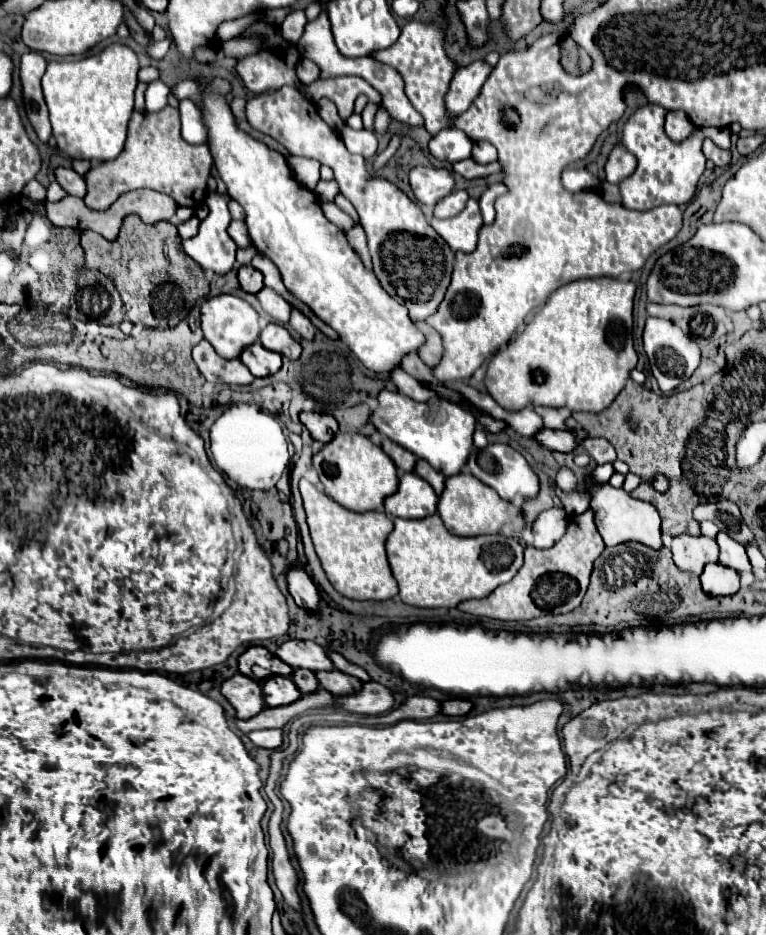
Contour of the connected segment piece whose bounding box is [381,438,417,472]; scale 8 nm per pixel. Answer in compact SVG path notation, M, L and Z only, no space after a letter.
M383 438L381 448L385 450L387 456L391 456L391 460L395 462L397 468L401 468L403 472L413 472L415 462L417 462L417 456L415 456L415 454L407 452L407 450L401 448L399 444L395 444L395 442L391 442L391 440L385 440L385 438Z

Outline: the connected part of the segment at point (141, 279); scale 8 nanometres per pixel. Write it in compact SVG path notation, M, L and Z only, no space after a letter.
M125 216L123 228L115 240L105 240L97 232L83 232L81 246L85 250L87 270L97 270L113 280L121 294L127 320L147 328L167 328L179 324L199 298L209 294L209 280L203 268L195 264L181 246L177 226L171 222L143 224L139 216Z

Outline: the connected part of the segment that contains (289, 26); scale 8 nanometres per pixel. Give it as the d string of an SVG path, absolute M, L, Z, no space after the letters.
M301 10L291 12L291 14L285 18L285 22L281 24L281 28L279 28L279 30L281 30L281 36L283 36L285 40L297 44L299 38L301 38L301 34L303 34L303 26L305 26L305 24L307 24L305 12L301 12Z

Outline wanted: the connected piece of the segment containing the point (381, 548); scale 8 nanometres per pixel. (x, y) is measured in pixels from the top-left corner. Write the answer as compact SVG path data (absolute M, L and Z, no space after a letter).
M309 480L299 482L299 490L303 496L307 524L311 530L311 538L315 544L315 552L331 580L331 586L353 600L389 600L397 594L397 582L391 574L387 554L385 554L385 540L393 530L393 522L383 512L351 512L339 506L333 498L325 492L317 490Z

